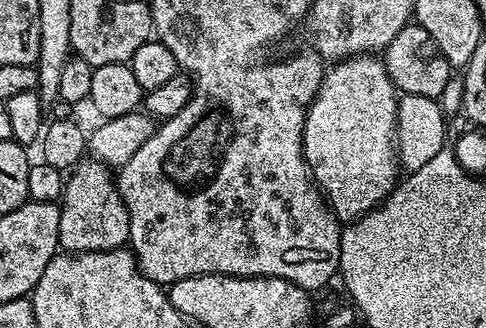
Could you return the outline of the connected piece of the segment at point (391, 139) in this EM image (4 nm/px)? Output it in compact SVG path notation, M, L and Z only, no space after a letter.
M376 55L347 57L325 72L304 120L304 162L337 221L351 223L376 209L398 184L398 90Z

